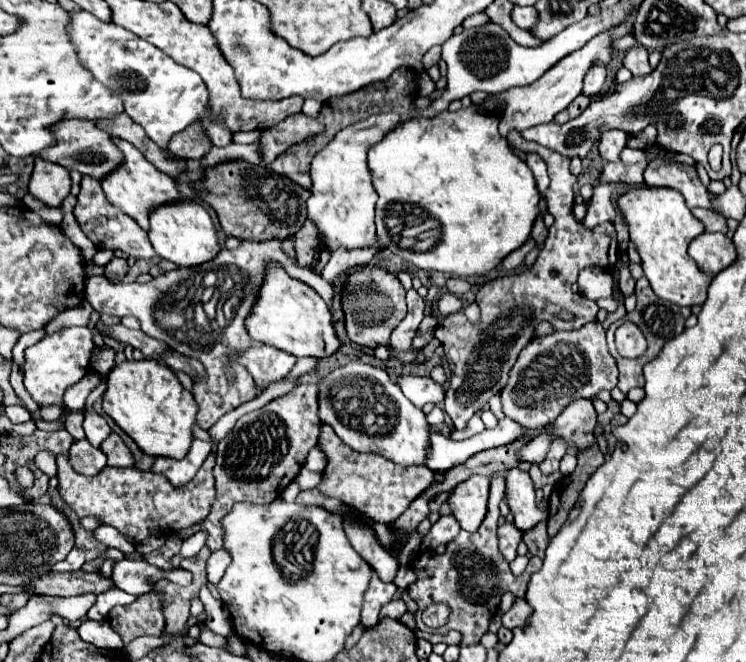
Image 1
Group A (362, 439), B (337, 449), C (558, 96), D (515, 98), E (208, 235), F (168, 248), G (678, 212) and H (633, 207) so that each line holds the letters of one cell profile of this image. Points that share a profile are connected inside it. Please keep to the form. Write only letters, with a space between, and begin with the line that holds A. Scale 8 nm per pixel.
A
B
C D
E F
G H

